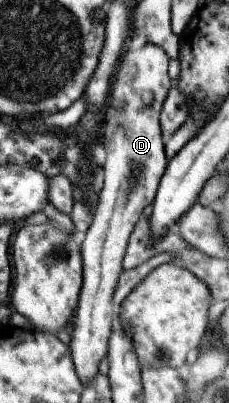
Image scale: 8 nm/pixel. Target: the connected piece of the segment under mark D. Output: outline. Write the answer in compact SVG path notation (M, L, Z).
M146 41L140 49L126 52L115 73L114 86L112 86L114 92L108 100L112 108L102 110L106 114L106 120L103 122L103 146L107 156L102 167L101 199L94 210L94 222L81 244L83 261L85 262L85 285L82 288L77 315L74 316L70 327L71 341L69 346L83 386L90 384L98 376L102 360L109 356L110 334L113 332L114 320L121 315L121 306L114 304L114 292L116 292L120 274L124 272L126 252L146 206L150 206L157 199L162 176L165 176L169 167L169 161L166 158L165 137L161 128L161 111L165 107L166 100L169 99L173 86L173 81L169 76L170 64L170 56L166 50L161 45L152 44L152 42Z

